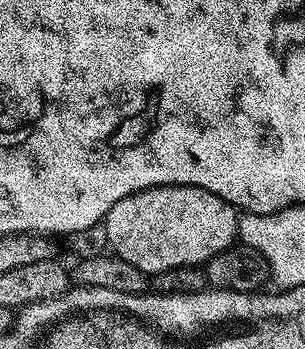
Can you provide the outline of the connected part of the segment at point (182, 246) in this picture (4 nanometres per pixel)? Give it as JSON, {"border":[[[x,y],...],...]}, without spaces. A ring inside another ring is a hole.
{"border":[[[158,185],[113,203],[105,218],[107,244],[114,256],[148,275],[186,265],[203,267],[213,255],[236,244],[240,216],[234,205],[205,187]]]}

